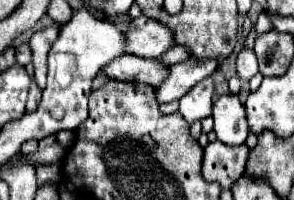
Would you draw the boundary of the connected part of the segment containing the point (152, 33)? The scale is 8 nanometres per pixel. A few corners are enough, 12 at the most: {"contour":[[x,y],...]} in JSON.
{"contour":[[146,16],[126,30],[130,54],[160,58],[176,46],[174,32]]}

